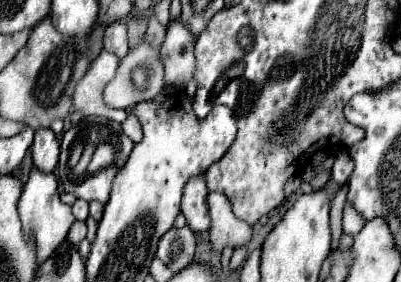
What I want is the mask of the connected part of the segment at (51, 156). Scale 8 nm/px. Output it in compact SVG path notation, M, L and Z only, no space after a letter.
M50 128L36 130L34 144L32 144L32 160L34 166L42 172L52 172L58 164L60 156L60 140Z

